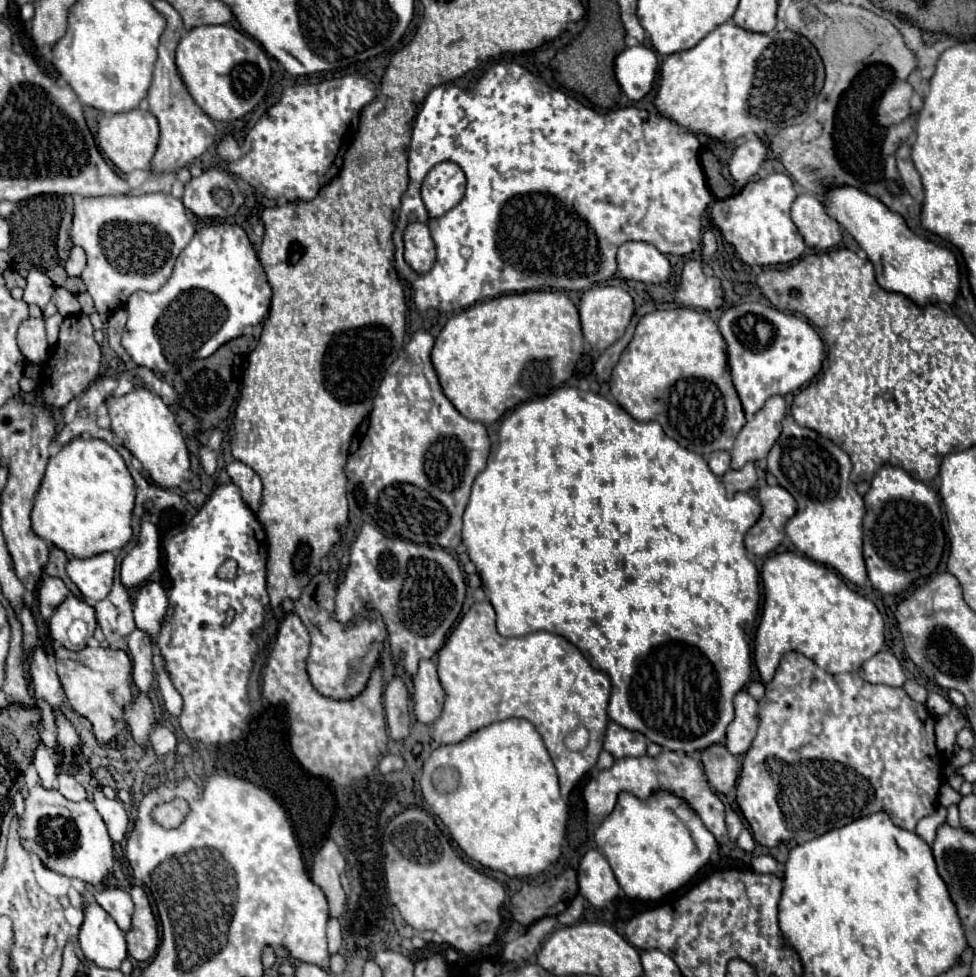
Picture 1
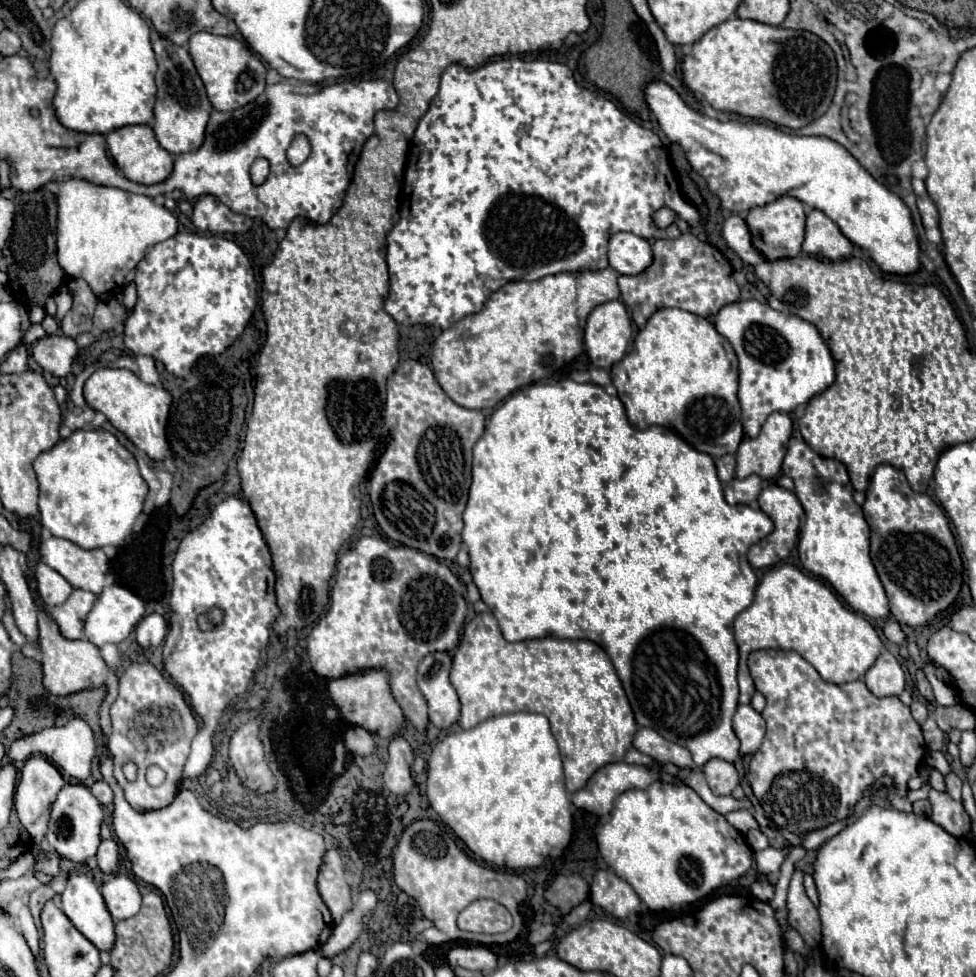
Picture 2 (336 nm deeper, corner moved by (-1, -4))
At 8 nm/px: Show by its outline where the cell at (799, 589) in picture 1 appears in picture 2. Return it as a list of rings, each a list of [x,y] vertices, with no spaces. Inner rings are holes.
[[[792,564],[774,566],[760,578],[752,606],[734,620],[734,636],[740,648],[740,704],[750,704],[756,692],[746,666],[748,654],[754,650],[794,650],[806,658],[826,682],[834,684],[860,680],[882,652],[882,640],[876,628],[862,614],[844,606],[820,578],[808,576]]]

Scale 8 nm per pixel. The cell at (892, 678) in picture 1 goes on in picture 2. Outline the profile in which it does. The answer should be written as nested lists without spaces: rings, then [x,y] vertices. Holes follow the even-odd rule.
[[[884,650],[866,672],[864,682],[874,696],[898,696],[904,690],[904,672],[900,662],[888,650]]]

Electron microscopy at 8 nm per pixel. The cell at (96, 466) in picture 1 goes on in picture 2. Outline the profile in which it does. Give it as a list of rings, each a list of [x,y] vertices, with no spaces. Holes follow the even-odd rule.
[[[76,430],[70,438],[40,454],[34,462],[34,472],[39,484],[41,525],[48,528],[56,538],[76,542],[76,546],[84,546],[86,550],[120,546],[130,536],[148,494],[148,484],[142,480],[134,456],[106,430]]]

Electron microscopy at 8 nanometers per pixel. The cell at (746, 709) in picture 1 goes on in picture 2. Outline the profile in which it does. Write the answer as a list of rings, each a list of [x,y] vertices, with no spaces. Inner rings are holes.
[[[740,704],[734,714],[734,732],[740,740],[740,754],[754,754],[764,738],[764,718],[752,706]]]

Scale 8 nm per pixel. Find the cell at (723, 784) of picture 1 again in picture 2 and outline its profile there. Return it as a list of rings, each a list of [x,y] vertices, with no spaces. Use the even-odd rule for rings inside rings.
[[[712,758],[702,768],[710,788],[714,794],[732,794],[732,790],[738,786],[740,776],[734,768],[734,764],[724,762],[720,758]]]

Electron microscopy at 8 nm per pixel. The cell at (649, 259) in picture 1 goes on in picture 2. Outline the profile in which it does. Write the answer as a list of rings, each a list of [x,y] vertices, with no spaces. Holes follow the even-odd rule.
[[[616,232],[608,244],[608,260],[618,274],[642,274],[652,264],[652,244],[632,232]]]

